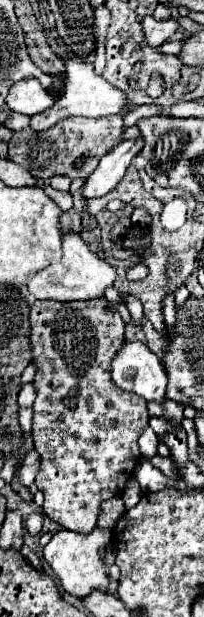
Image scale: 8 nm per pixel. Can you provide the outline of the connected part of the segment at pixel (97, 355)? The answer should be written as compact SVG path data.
M95 298L85 302L57 302L37 300L31 306L31 348L33 364L37 366L35 388L37 400L33 404L33 440L35 450L41 456L41 470L35 478L37 488L45 496L43 514L47 514L61 528L89 534L95 528L101 502L121 496L129 478L139 464L137 438L143 428L149 426L149 414L145 400L137 394L123 392L113 386L109 366L113 354L125 342L125 324L119 312L107 308L107 300Z

